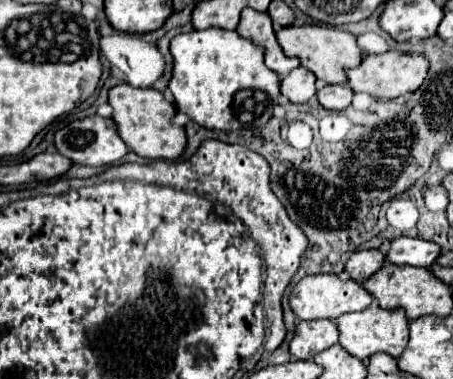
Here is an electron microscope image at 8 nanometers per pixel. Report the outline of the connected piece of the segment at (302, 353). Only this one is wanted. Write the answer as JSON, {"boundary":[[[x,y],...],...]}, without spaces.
{"boundary":[[[316,319],[316,321],[300,321],[296,327],[296,335],[290,343],[290,353],[296,359],[312,359],[322,349],[328,349],[338,343],[338,327],[332,319]]]}

